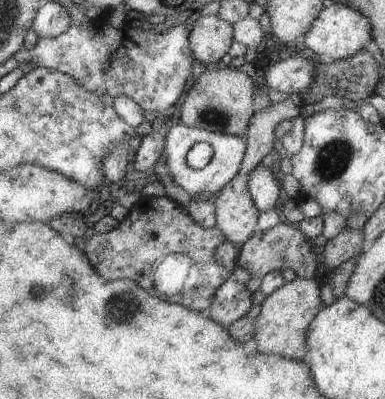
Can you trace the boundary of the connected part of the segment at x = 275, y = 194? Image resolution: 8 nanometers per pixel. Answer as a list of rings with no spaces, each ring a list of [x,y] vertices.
[[[262,165],[255,167],[249,175],[250,191],[260,212],[269,210],[271,206],[279,209],[279,202],[285,198],[282,188],[279,188],[276,175],[275,167]]]

